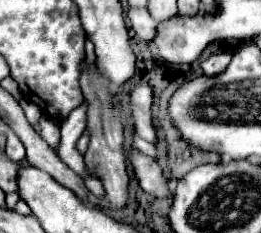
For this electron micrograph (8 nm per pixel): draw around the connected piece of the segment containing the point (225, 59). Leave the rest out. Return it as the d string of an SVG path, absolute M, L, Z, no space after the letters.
M218 53L218 55L212 55L210 59L206 59L202 63L202 69L206 75L218 75L220 71L226 69L228 63L230 63L230 53Z

